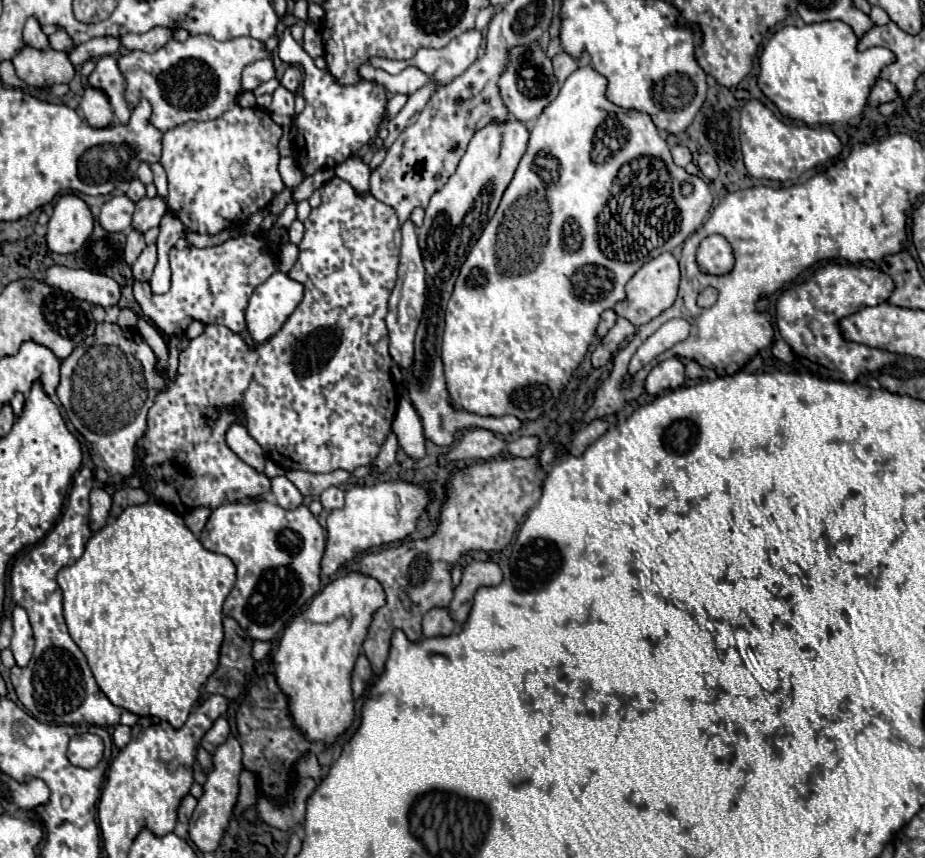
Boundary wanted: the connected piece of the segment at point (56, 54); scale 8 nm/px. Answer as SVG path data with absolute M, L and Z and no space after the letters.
M22 47L20 53L12 59L18 79L32 87L48 87L54 83L70 83L74 77L74 67L64 51L54 49L34 49Z

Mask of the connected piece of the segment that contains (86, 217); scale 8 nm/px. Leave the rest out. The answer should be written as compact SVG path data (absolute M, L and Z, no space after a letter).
M74 193L62 195L46 225L46 243L54 253L78 251L92 233L94 217L88 205Z

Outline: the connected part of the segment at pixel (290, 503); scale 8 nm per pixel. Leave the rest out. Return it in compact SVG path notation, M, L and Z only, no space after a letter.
M274 477L272 479L272 495L274 495L276 503L284 509L294 509L304 501L302 493L296 489L296 485L288 477Z

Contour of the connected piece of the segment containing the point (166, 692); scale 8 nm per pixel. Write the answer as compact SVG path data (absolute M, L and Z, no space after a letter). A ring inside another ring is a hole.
M148 501L144 505L126 507L114 523L108 523L98 533L94 533L84 547L84 555L74 565L62 567L58 571L56 581L58 581L58 585L64 593L64 601L62 601L64 603L64 619L66 619L70 637L74 639L74 643L86 655L88 665L94 673L94 679L96 679L98 687L104 691L104 695L116 707L122 707L122 709L126 709L134 715L152 715L152 717L160 717L160 719L168 721L172 727L182 727L184 721L188 719L190 711L192 711L192 705L200 697L200 687L206 683L208 675L212 675L212 671L216 669L216 655L220 653L220 643L224 639L222 603L224 603L226 595L230 593L230 589L234 587L234 581L236 581L234 563L226 555L204 549L202 543L198 541L198 537L186 527L184 519L180 515L176 515L172 509L168 509L166 505L162 505L158 501Z

